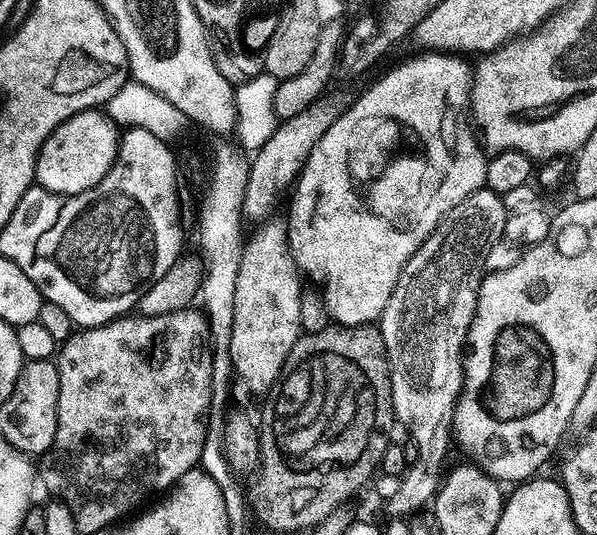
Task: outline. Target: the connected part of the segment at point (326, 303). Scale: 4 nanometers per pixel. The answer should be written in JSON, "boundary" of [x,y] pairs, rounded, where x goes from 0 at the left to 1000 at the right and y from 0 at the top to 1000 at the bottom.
{"boundary":[[[720,97],[709,99],[704,107],[688,107],[683,114],[672,116],[663,129],[652,131],[643,144],[631,146],[576,211],[573,206],[563,217],[551,245],[544,245],[544,252],[538,252],[538,260],[531,260],[531,275],[524,275],[484,368],[487,393],[481,398],[477,426],[481,460],[487,465],[487,482],[494,488],[494,501],[503,512],[511,514],[513,523],[516,518],[524,531],[541,538],[539,576],[566,609],[576,613],[626,606],[642,587],[645,566],[652,566],[652,551],[658,551],[658,536],[665,536],[665,521],[672,514],[678,492],[685,492],[685,484],[702,467],[705,454],[712,454],[712,447],[719,447],[722,436],[734,424],[735,413],[752,394],[757,394],[759,387],[765,387],[784,364],[814,348],[814,316],[819,293],[786,224],[792,150],[791,123],[787,120],[782,123],[776,116],[781,112],[760,97]]]}

